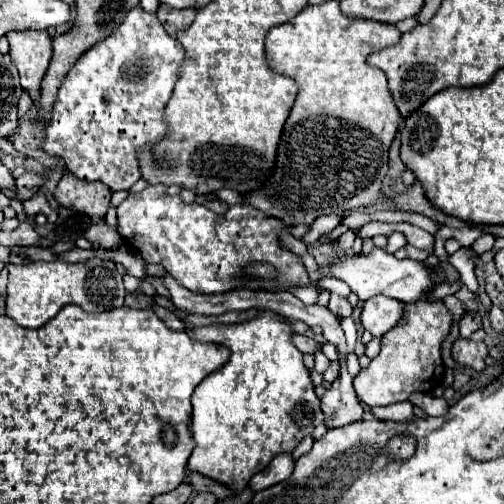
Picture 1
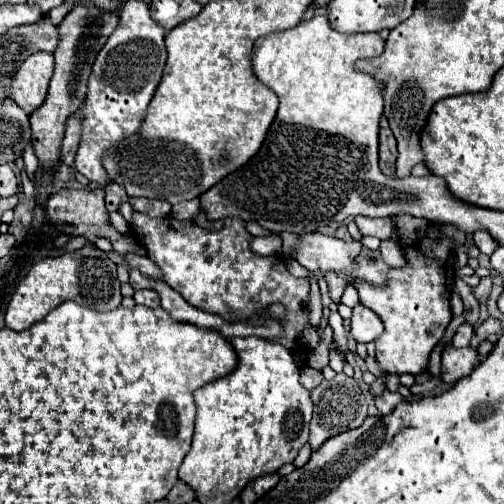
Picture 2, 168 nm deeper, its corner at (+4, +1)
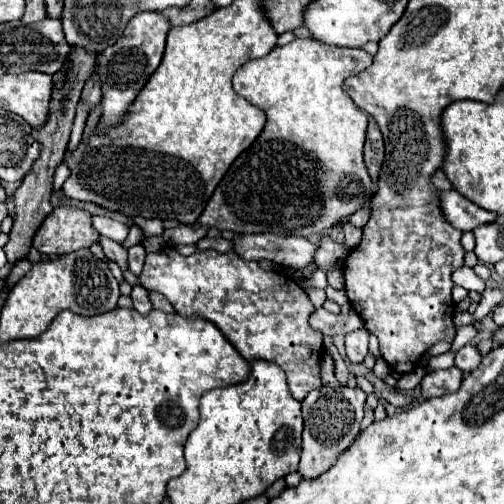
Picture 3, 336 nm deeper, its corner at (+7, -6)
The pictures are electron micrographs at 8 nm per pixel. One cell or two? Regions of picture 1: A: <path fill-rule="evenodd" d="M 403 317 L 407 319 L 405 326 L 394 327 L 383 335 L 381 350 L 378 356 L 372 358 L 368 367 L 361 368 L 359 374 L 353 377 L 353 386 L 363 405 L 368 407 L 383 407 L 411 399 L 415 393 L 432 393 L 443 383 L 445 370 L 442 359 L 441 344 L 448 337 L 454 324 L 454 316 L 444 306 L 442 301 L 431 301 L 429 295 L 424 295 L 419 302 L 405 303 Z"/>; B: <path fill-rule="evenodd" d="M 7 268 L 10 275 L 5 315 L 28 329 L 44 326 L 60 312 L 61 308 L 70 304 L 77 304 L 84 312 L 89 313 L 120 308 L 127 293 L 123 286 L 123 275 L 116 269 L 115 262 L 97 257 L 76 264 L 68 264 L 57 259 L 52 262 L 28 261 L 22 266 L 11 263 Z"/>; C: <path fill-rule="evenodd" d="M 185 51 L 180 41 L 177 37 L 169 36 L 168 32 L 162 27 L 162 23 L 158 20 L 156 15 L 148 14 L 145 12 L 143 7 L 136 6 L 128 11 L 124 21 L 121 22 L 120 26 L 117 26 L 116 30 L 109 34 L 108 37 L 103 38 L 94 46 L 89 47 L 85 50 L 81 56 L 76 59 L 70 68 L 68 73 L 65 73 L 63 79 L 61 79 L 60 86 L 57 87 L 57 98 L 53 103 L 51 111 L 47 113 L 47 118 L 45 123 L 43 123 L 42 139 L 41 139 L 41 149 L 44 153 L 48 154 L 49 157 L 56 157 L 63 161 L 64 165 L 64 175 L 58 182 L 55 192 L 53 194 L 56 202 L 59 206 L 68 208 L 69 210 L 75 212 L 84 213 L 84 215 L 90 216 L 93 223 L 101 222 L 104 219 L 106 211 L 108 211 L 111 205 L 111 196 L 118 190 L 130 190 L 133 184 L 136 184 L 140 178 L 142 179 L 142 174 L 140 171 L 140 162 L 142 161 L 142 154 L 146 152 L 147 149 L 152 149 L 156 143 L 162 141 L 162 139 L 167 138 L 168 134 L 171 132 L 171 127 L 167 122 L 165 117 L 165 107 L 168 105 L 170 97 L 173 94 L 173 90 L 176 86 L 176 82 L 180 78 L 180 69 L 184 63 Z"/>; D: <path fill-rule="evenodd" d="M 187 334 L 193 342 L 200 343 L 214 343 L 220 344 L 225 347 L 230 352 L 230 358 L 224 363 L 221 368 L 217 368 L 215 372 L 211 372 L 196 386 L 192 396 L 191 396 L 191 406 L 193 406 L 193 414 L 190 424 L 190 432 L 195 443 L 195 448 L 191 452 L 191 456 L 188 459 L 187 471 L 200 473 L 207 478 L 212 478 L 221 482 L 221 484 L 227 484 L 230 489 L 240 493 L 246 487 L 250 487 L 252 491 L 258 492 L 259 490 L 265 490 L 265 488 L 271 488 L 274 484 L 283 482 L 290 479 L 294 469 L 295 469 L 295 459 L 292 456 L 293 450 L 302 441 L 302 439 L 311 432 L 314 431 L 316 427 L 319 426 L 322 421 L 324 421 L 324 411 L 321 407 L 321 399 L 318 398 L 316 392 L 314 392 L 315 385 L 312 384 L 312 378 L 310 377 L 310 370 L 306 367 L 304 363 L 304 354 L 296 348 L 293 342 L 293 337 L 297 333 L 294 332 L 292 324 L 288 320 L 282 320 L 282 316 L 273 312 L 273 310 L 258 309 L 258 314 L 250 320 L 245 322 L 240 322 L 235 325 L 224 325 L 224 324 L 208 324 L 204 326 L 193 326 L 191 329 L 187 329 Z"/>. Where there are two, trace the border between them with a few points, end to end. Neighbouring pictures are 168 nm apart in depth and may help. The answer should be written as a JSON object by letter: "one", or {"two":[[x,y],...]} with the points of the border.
{"A":"one","B":"one","C":{"two":[[64,168],[69,169],[81,179],[101,181],[113,193]]},"D":{"two":[[291,453],[285,451],[278,453],[249,480],[249,486]]}}

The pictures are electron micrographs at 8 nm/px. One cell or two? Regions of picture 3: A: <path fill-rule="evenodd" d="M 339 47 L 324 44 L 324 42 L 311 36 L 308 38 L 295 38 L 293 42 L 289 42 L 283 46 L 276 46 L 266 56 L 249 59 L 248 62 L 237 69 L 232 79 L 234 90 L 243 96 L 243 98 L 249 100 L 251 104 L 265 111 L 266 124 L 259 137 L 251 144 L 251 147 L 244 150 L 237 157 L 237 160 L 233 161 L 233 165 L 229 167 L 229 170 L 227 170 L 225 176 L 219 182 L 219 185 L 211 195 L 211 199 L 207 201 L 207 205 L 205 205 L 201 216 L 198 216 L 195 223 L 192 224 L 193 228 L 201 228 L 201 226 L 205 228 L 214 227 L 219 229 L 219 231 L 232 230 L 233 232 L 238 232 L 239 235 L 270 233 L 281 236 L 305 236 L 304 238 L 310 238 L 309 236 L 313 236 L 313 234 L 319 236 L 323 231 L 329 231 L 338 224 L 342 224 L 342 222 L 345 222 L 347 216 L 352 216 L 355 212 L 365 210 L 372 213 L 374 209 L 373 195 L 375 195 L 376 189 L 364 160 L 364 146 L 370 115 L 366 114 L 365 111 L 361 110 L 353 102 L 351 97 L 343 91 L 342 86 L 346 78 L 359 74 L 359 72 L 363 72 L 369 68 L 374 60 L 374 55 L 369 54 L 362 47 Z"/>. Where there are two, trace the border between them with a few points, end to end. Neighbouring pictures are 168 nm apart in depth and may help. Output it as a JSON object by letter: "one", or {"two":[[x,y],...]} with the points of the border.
{"A":"one"}

